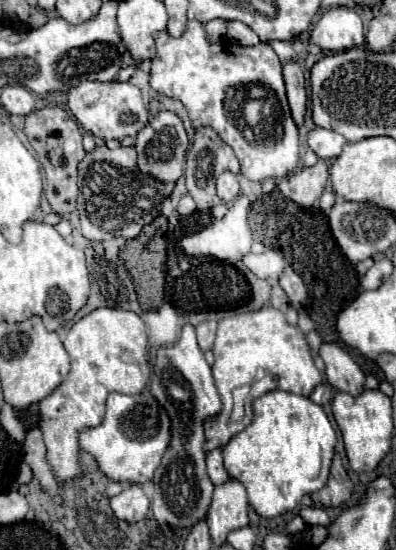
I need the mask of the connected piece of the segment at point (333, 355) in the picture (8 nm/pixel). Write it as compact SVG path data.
M322 343L318 353L326 363L326 377L332 387L350 395L364 391L364 373L346 349L338 343Z

